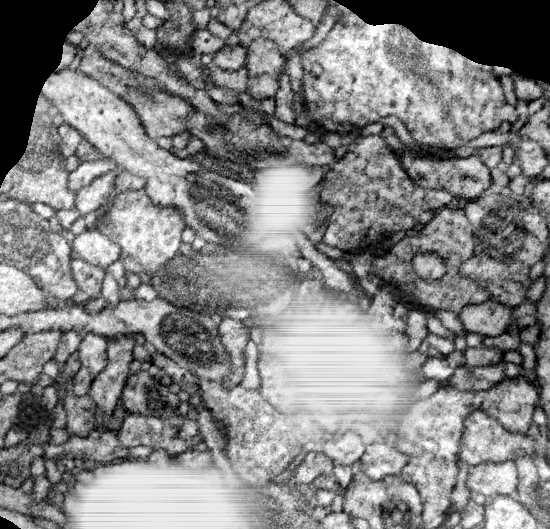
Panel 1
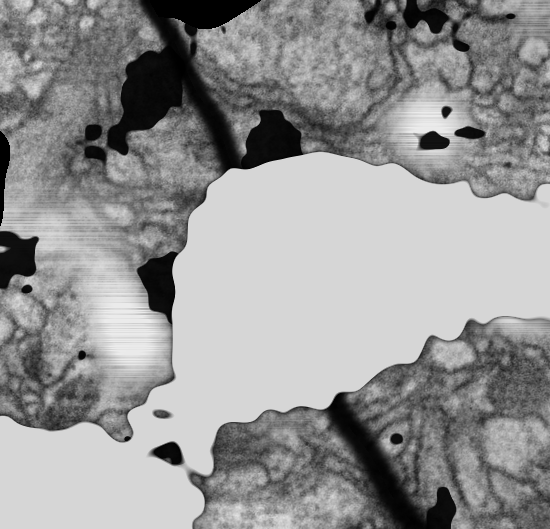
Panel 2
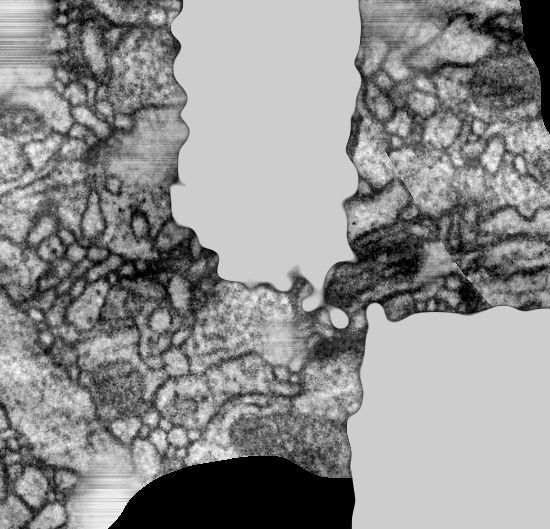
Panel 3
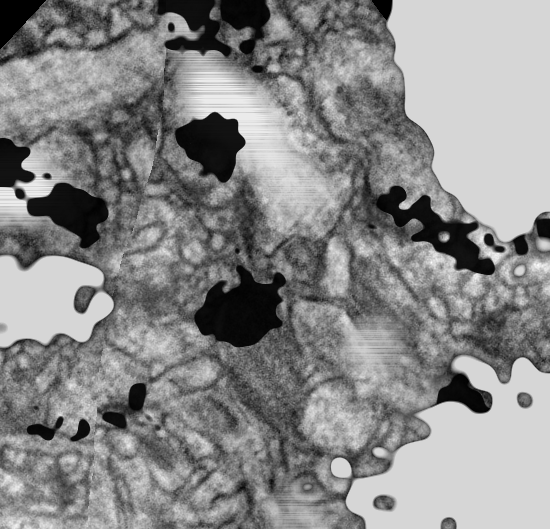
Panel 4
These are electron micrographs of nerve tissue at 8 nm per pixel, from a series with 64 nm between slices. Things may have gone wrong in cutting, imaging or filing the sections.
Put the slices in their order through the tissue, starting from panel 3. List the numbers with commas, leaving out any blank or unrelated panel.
3, 4, 1, 2

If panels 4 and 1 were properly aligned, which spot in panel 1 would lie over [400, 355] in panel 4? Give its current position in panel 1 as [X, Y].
[186, 146]

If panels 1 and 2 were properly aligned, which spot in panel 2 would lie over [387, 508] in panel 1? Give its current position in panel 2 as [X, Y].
[95, 390]

